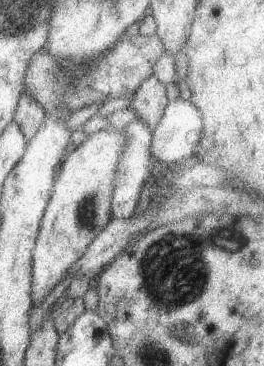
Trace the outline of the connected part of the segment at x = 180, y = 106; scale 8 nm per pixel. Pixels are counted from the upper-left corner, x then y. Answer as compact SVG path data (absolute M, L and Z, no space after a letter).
M179 98L169 102L153 130L151 156L166 166L175 166L200 154L202 131L203 118L192 101Z

